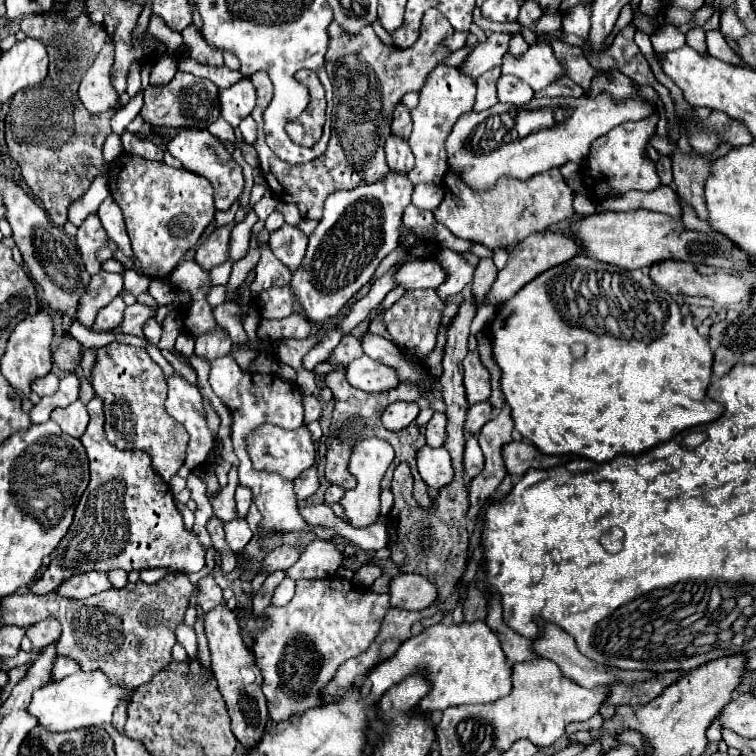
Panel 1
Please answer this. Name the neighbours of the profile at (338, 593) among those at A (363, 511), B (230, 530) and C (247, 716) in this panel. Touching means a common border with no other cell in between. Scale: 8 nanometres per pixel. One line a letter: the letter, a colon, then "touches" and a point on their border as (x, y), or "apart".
A: apart
B: apart
C: touches (261, 682)

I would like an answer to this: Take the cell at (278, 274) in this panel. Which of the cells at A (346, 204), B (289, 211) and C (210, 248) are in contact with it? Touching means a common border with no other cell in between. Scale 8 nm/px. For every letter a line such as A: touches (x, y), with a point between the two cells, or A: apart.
A: touches (275, 286)
B: apart
C: apart

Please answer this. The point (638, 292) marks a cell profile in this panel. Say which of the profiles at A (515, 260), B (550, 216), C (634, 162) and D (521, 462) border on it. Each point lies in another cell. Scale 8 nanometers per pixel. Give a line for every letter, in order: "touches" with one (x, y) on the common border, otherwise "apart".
A: touches (541, 274)
B: apart
C: apart
D: touches (535, 447)

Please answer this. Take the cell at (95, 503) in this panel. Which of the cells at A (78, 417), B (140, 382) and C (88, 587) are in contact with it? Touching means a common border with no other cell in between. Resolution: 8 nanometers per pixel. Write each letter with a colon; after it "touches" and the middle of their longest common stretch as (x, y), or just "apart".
A: touches (88, 421)
B: touches (127, 449)
C: touches (79, 574)

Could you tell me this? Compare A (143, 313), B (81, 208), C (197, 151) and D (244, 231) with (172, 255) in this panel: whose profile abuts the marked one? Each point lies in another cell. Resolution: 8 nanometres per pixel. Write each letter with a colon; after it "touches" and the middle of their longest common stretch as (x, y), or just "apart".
A: apart
B: touches (108, 184)
C: touches (208, 182)
D: apart

